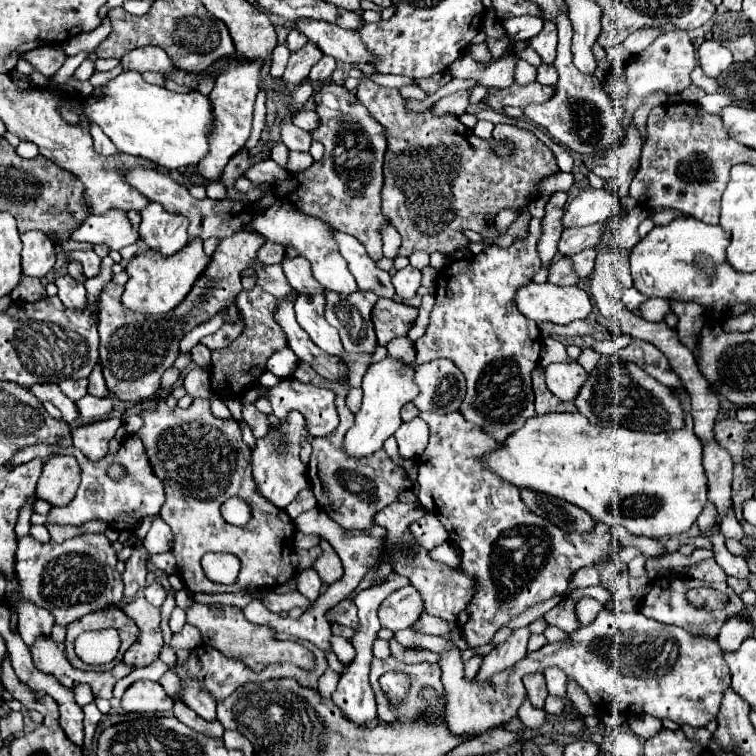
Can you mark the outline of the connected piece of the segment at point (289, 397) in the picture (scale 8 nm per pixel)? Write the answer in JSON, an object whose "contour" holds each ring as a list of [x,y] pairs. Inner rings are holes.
{"contour":[[[284,378],[278,386],[270,388],[268,400],[278,420],[286,420],[292,410],[298,410],[306,420],[310,436],[326,436],[338,426],[332,390],[298,384],[294,378]]]}

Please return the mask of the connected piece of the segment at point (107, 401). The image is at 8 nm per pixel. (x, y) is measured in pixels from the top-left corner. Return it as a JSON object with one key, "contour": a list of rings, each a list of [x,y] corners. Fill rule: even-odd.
{"contour":[[[86,394],[82,400],[76,402],[76,406],[78,406],[84,422],[94,422],[94,420],[98,420],[98,418],[102,418],[114,410],[114,400],[112,400],[112,396],[94,398],[94,396]]]}

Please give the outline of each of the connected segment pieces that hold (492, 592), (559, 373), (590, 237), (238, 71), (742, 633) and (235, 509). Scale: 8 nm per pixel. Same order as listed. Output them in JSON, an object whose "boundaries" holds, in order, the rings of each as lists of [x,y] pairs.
{"boundaries":[[[[420,412],[420,418],[428,424],[430,434],[428,448],[418,460],[420,464],[418,502],[422,504],[422,508],[438,516],[442,526],[448,530],[450,540],[462,552],[460,568],[478,580],[478,592],[474,600],[458,618],[458,624],[470,648],[478,648],[482,644],[488,644],[498,628],[502,628],[516,614],[524,612],[528,606],[536,602],[544,602],[554,594],[562,594],[568,588],[568,582],[578,568],[592,566],[594,560],[600,560],[602,556],[608,556],[614,550],[614,538],[610,534],[610,528],[602,522],[598,522],[596,528],[592,528],[590,532],[576,534],[576,532],[564,532],[552,522],[532,514],[522,504],[518,488],[498,478],[484,464],[484,454],[498,450],[500,444],[492,436],[478,432],[474,424],[466,424],[460,412],[450,412],[450,414]]],[[[560,362],[546,366],[544,378],[548,390],[554,396],[558,396],[560,400],[574,400],[578,388],[582,388],[582,384],[588,380],[588,374],[578,362]]],[[[596,222],[596,224],[582,226],[582,228],[564,230],[560,236],[560,242],[558,242],[558,252],[564,256],[574,256],[586,248],[596,246],[602,240],[606,226],[608,226],[608,222]]],[[[254,60],[254,62],[246,62],[238,68],[230,68],[224,74],[220,74],[214,90],[208,94],[210,104],[212,104],[212,112],[214,112],[214,122],[210,126],[210,136],[208,136],[210,150],[196,166],[198,172],[206,180],[218,180],[224,166],[228,164],[228,160],[244,148],[244,144],[250,136],[252,110],[254,110],[256,94],[258,94],[258,82],[260,82],[260,62]]],[[[730,620],[730,624],[722,626],[718,634],[718,642],[724,652],[734,652],[734,648],[738,648],[738,644],[742,644],[746,636],[752,636],[750,624],[742,624],[742,620]]],[[[228,500],[226,504],[222,504],[222,516],[236,526],[246,524],[246,520],[250,518],[250,506],[246,504],[246,500]]]]}

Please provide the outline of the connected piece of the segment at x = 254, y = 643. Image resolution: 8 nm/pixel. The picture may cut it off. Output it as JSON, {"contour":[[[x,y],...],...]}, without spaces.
{"contour":[[[192,604],[188,608],[188,624],[196,626],[202,634],[202,640],[208,646],[216,648],[222,652],[226,658],[234,658],[244,662],[248,668],[254,672],[260,672],[266,668],[270,662],[292,662],[302,668],[312,668],[314,666],[314,656],[310,650],[300,646],[298,642],[280,642],[276,640],[276,630],[268,626],[258,626],[250,624],[244,616],[242,610],[236,606],[224,606],[224,604]]]}

